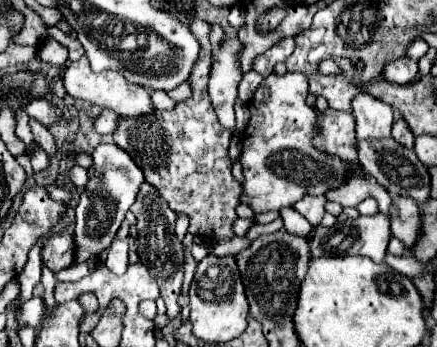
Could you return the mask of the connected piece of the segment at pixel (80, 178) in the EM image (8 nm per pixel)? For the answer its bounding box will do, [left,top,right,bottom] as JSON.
[69,166,87,186]

